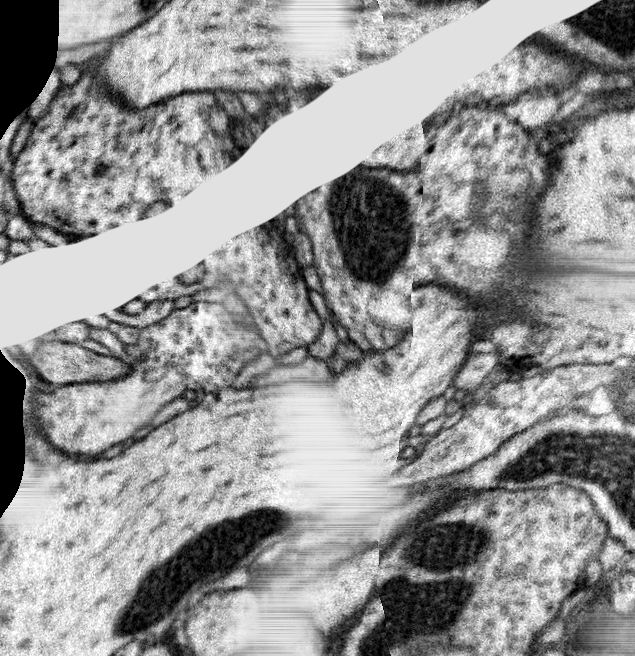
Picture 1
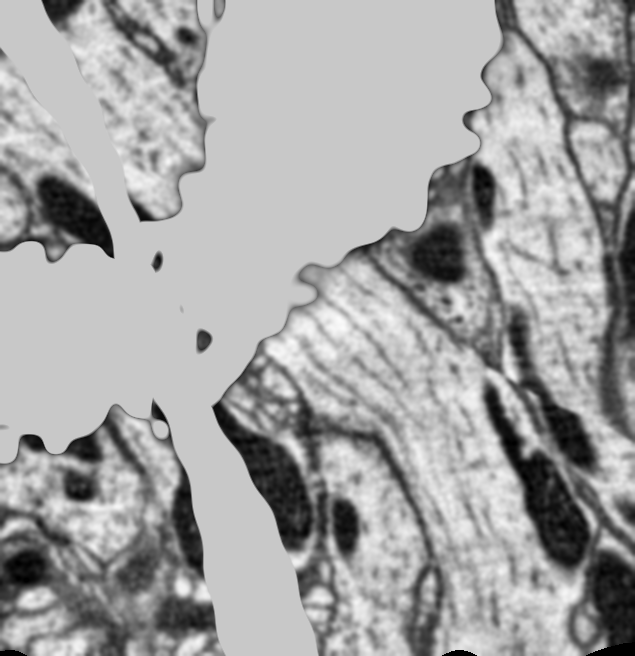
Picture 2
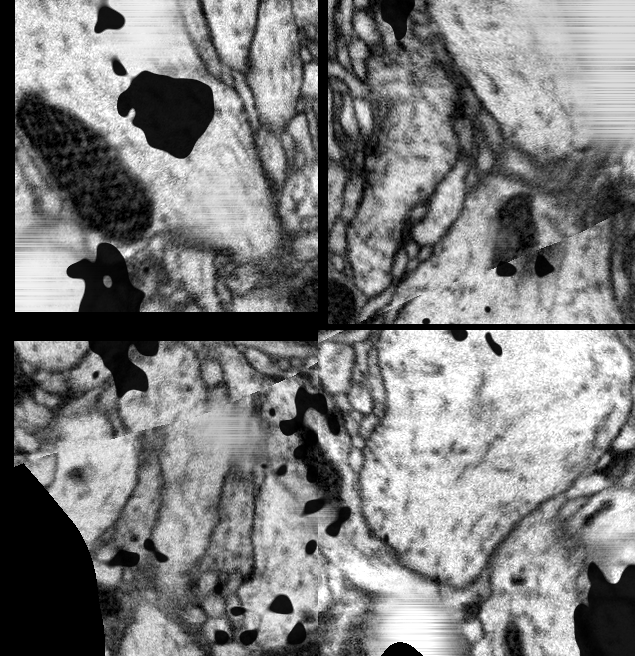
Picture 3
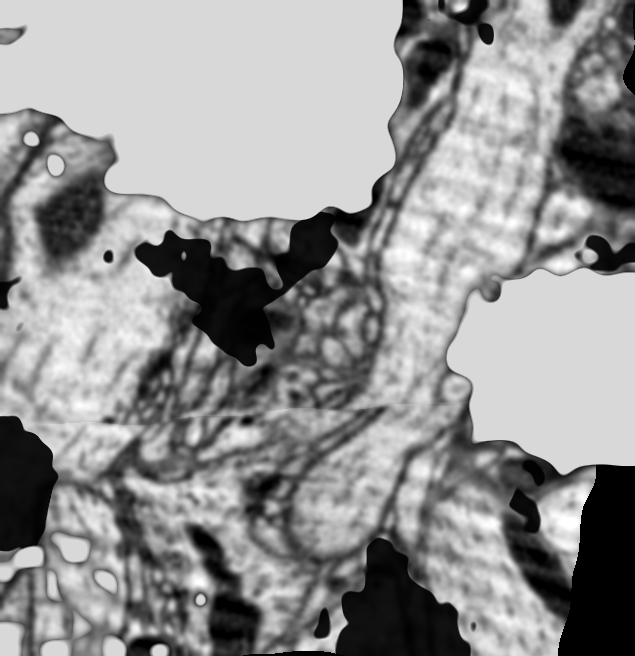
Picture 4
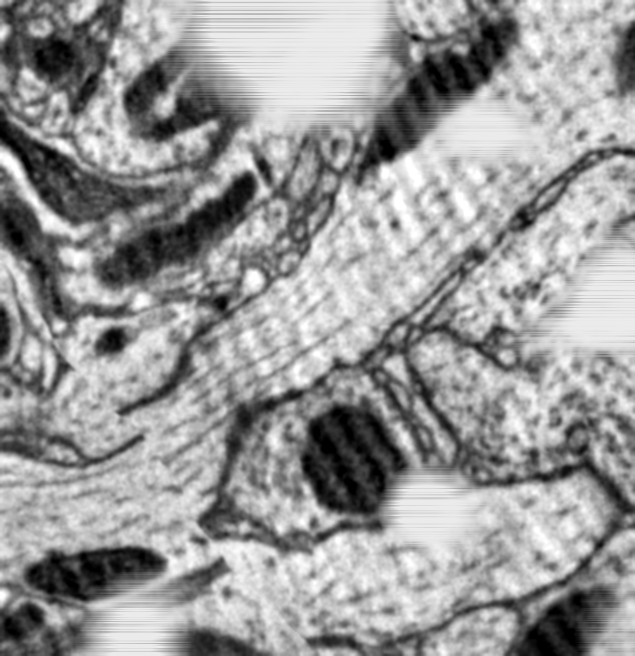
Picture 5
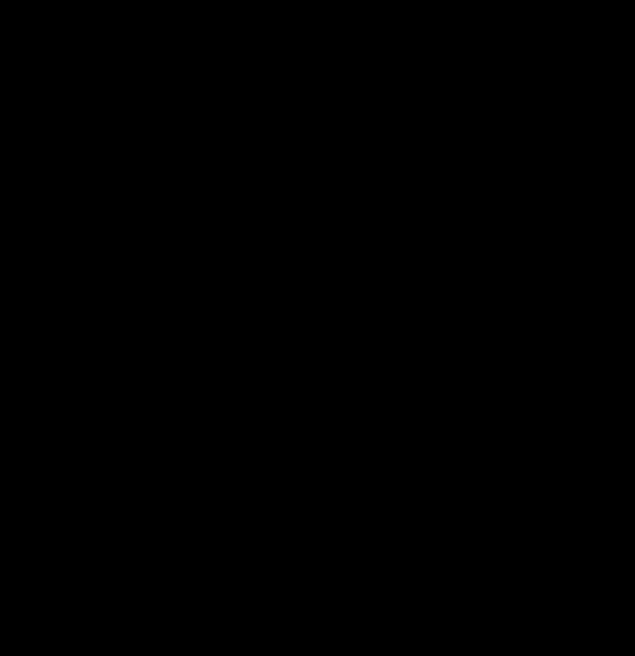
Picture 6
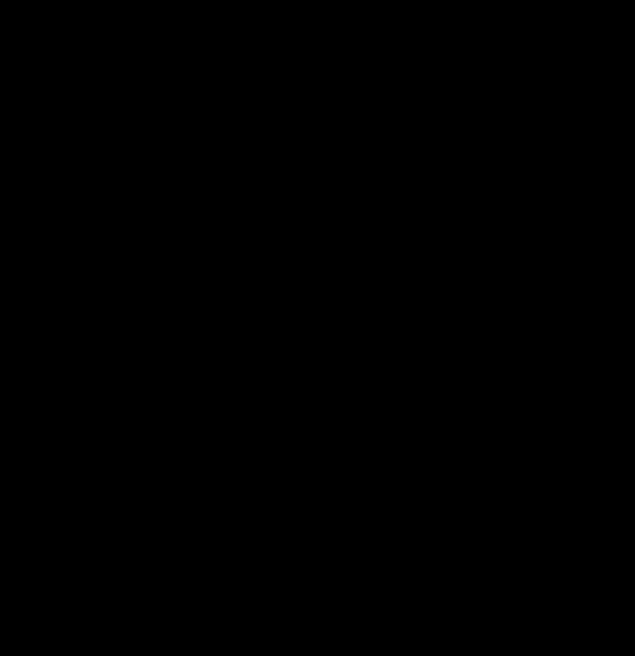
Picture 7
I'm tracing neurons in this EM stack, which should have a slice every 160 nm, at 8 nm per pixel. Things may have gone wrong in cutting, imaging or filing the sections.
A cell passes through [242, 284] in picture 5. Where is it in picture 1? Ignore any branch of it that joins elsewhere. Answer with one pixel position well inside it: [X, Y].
[477, 366]

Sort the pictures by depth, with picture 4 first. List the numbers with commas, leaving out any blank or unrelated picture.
4, 3, 1, 5, 2

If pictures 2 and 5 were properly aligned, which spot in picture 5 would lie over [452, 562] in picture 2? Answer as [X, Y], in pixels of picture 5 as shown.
[77, 480]

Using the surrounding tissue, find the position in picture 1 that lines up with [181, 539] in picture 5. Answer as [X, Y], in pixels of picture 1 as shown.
[606, 156]

